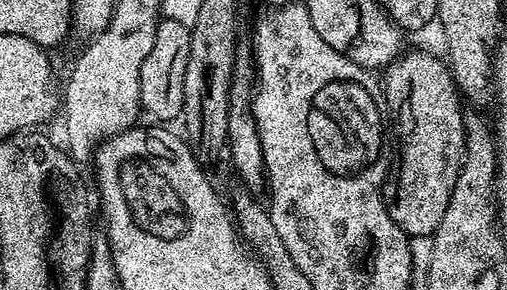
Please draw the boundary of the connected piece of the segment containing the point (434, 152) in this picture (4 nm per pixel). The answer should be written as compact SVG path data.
M409 50L399 54L385 67L380 78L384 106L392 119L394 153L390 172L386 176L384 193L388 216L392 216L392 220L400 225L407 237L417 240L433 237L436 228L440 228L440 220L444 220L448 200L452 200L452 188L456 188L456 176L462 167L462 157L466 155L466 133L464 98L458 83L454 81L454 73L449 65L441 57L438 59L426 50Z

